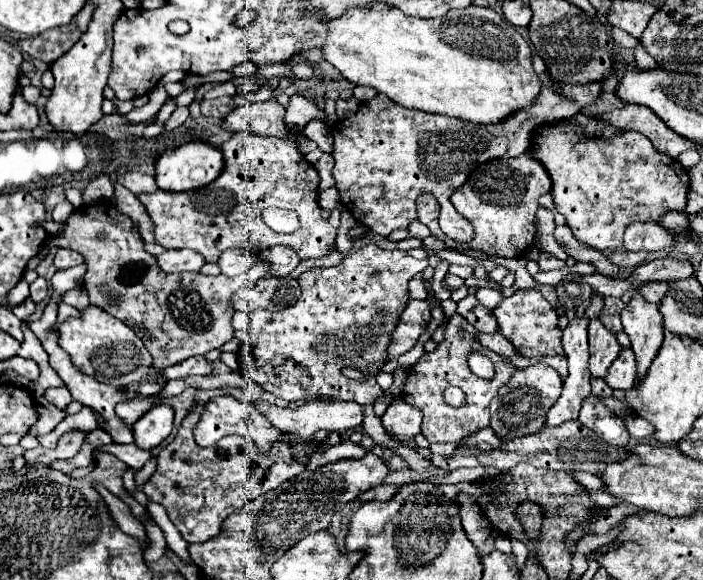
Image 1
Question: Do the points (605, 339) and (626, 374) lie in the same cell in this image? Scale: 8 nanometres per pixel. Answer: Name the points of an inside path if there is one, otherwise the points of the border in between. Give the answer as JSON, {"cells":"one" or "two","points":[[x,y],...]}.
{"cells":"two","points":[[604,379],[612,362],[620,355],[623,347]]}

